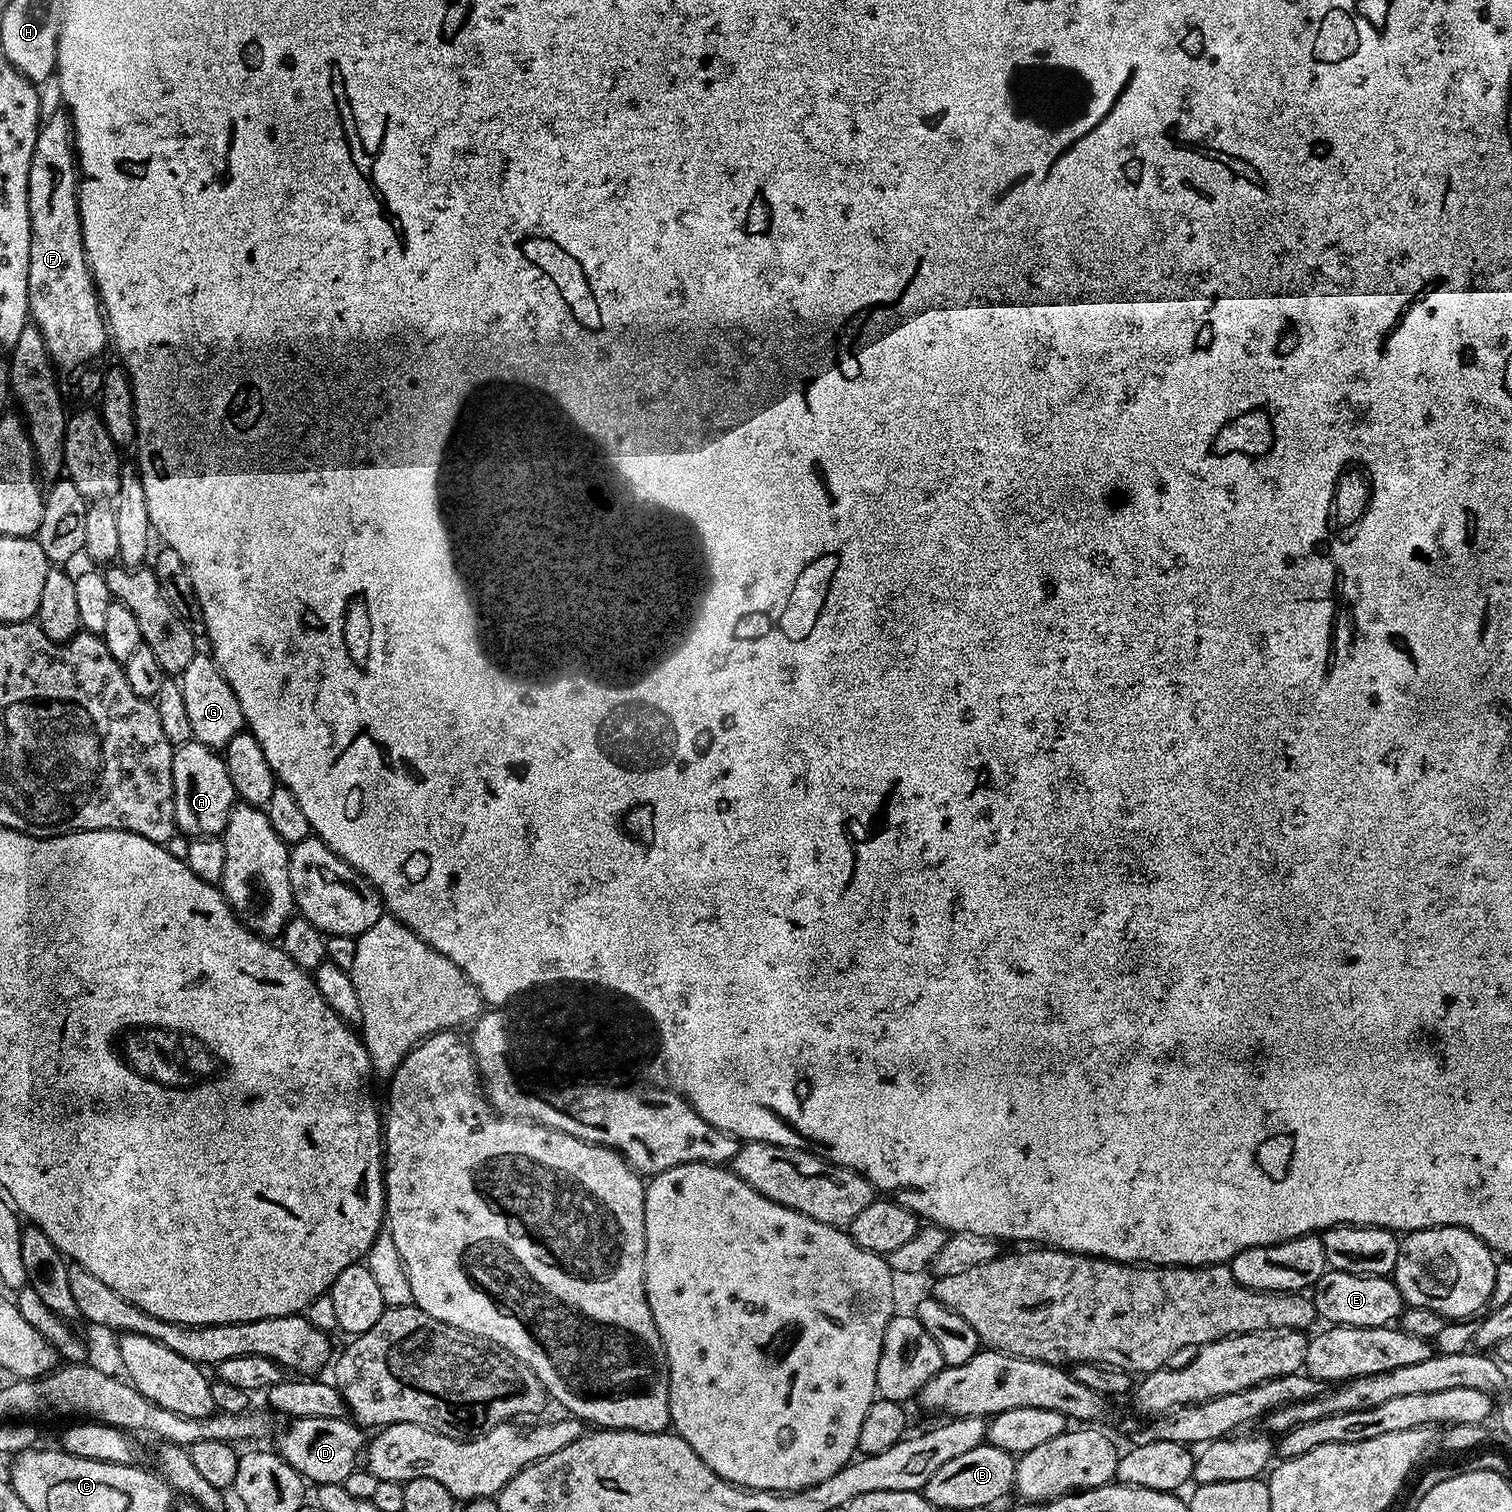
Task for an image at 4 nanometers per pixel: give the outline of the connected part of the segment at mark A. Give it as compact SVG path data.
M191 740L184 744L179 744L173 749L171 773L174 777L175 818L177 827L188 836L221 835L237 799L223 757L215 749L206 747L204 743Z

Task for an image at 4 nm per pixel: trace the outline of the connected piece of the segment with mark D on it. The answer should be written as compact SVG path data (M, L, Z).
M302 1418L292 1420L289 1428L277 1438L275 1451L305 1481L313 1485L342 1484L350 1474L357 1471L359 1462L366 1452L366 1432L361 1425L348 1418Z

